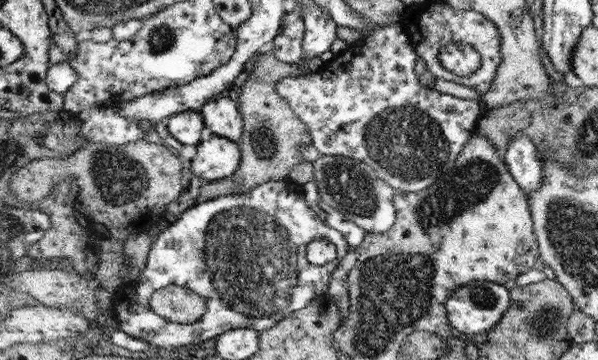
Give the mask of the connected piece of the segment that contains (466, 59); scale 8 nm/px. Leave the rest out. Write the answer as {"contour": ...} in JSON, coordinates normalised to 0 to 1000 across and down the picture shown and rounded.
{"contour":[[[747,122],[736,142],[736,172],[749,189],[753,211],[778,217],[803,189],[803,147],[784,122]]]}

